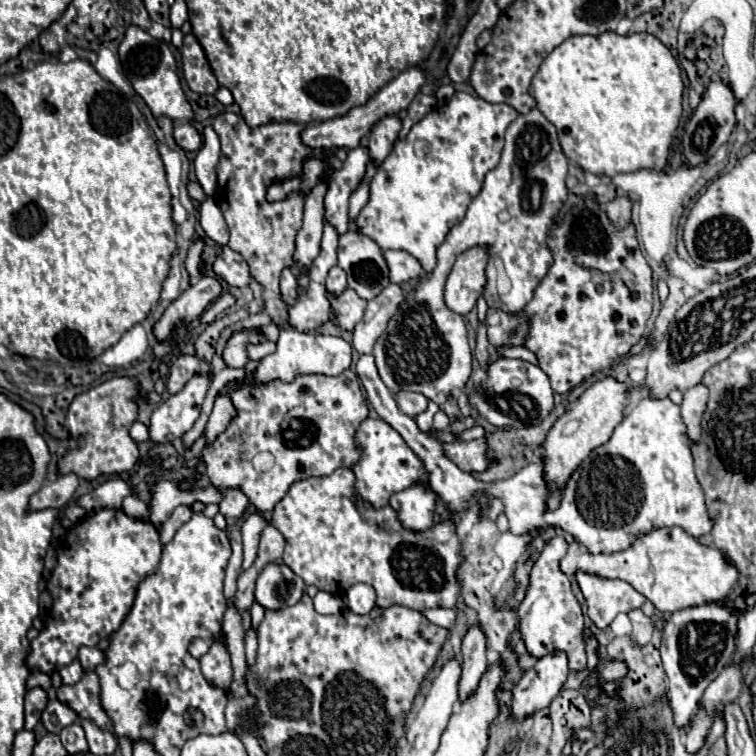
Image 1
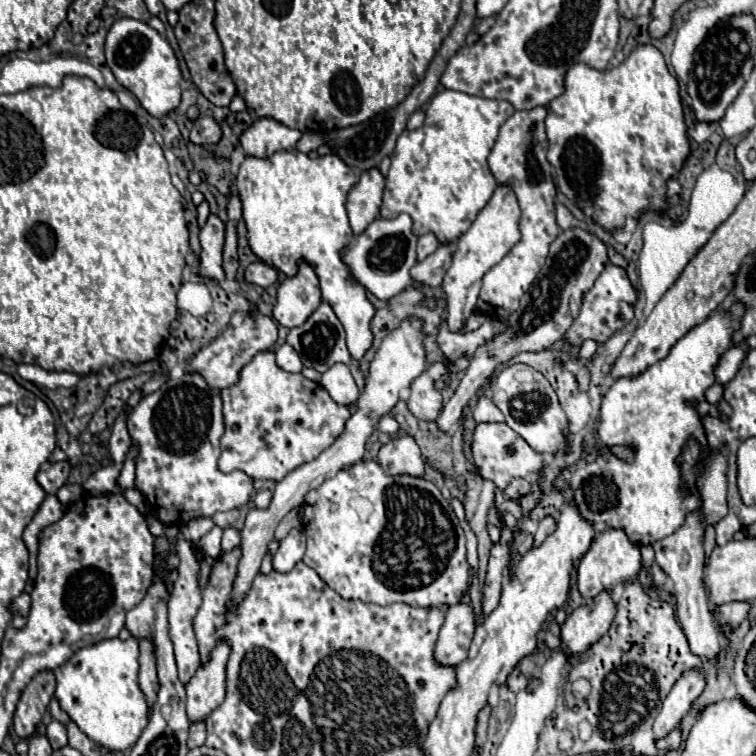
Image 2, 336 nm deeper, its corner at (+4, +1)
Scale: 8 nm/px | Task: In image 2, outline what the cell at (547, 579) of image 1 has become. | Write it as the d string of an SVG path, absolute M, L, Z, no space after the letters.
M546 516L540 520L540 526L538 526L538 532L534 534L534 546L540 546L544 542L544 538L548 534L552 534L556 530L556 520L552 516Z

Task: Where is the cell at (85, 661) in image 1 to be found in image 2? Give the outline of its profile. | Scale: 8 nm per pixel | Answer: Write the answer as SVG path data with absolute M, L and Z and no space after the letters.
M134 636L128 640L110 638L76 650L68 662L54 670L54 698L60 708L92 742L110 752L132 748L150 720L148 702L138 686L138 656L138 640Z

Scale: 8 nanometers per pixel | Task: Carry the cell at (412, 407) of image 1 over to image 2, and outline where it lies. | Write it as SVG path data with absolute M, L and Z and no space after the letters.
M434 362L412 382L408 408L418 420L434 422L438 418L438 414L442 410L442 394L434 386L434 382L446 374L448 374L448 370L446 370L444 362Z

